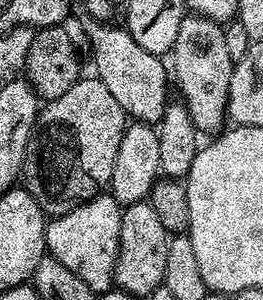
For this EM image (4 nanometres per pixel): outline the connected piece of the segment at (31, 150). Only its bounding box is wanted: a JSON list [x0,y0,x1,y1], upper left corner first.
[22,78,126,218]

